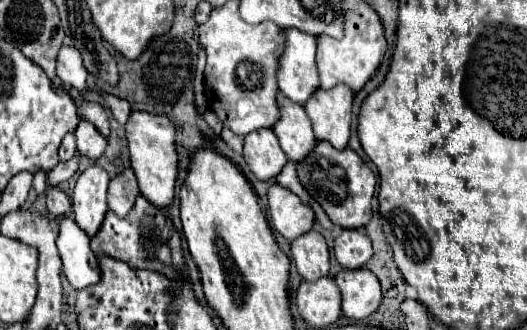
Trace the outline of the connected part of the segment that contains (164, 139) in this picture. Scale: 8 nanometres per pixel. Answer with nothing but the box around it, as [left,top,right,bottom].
[126,112,178,210]

